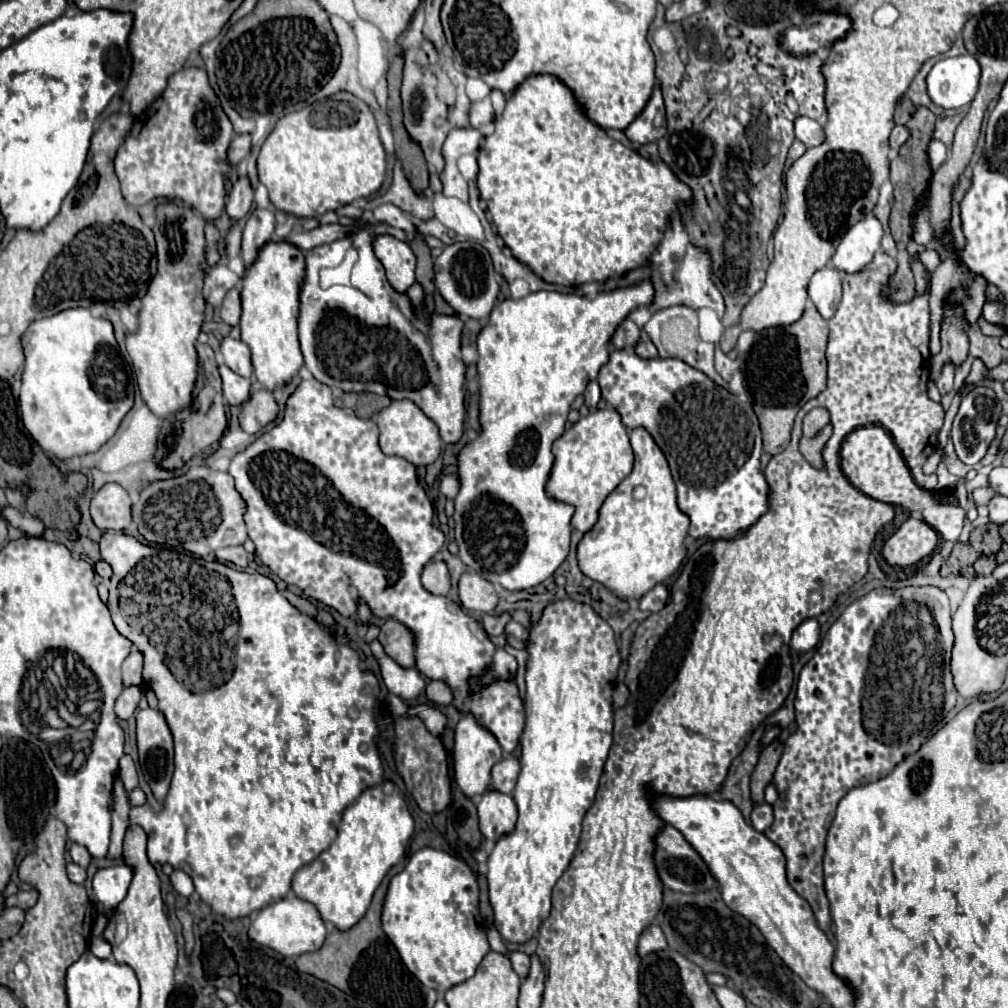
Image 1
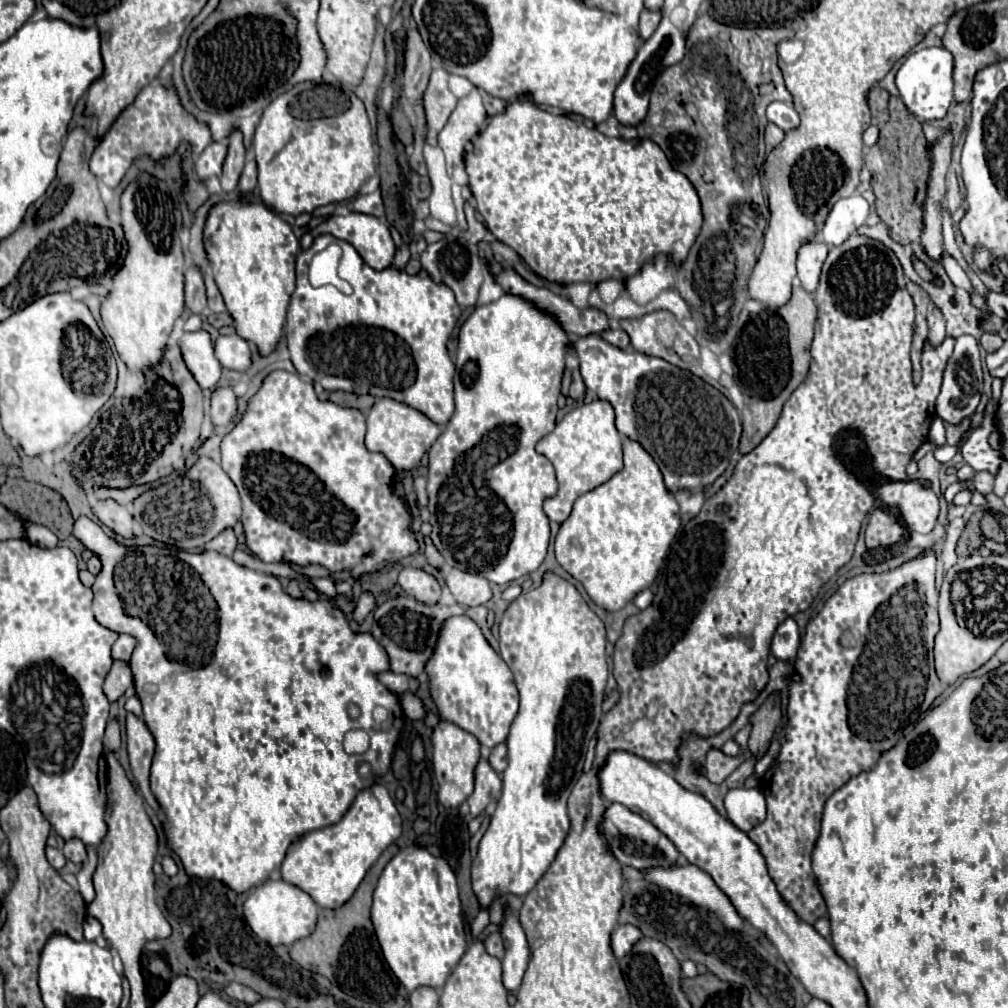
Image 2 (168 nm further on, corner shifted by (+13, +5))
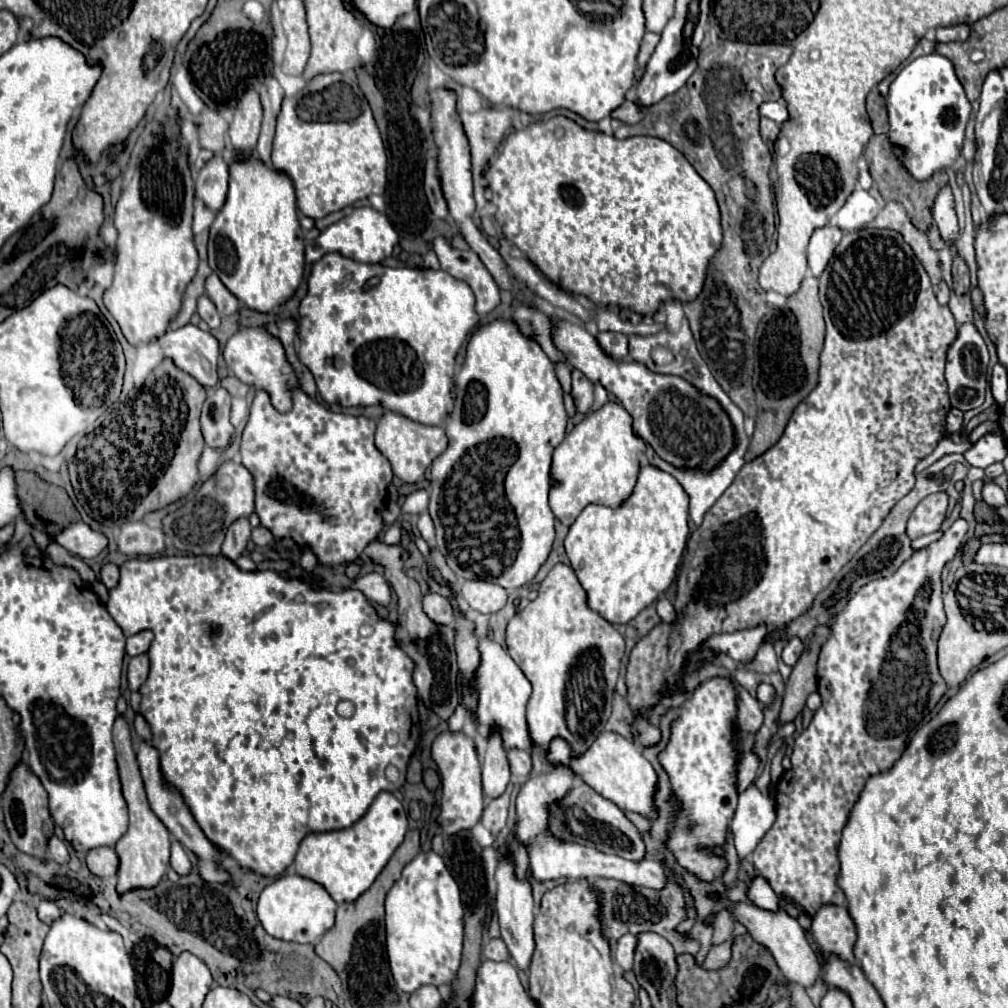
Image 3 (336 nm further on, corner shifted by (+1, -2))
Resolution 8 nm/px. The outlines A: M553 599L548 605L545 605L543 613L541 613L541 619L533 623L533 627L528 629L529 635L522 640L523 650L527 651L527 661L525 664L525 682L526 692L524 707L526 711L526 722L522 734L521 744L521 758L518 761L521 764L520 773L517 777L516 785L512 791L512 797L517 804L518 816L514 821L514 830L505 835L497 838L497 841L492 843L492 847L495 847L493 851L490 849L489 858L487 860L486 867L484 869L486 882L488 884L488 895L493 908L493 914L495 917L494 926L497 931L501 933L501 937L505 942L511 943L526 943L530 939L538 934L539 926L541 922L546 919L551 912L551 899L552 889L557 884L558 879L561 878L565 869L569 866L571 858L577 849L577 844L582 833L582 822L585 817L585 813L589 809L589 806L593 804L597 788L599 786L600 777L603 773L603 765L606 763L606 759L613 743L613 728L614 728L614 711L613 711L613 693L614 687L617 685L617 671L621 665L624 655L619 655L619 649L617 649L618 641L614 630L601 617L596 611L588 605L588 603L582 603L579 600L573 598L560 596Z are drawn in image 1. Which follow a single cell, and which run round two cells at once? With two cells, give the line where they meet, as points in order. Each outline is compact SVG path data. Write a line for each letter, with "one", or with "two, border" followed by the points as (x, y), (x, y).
A: one

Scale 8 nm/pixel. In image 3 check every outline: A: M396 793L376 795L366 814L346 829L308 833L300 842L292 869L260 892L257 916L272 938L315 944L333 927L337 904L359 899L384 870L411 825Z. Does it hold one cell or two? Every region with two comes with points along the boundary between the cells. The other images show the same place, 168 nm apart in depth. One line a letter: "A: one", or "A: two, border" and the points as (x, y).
A: two, border (290, 870), (318, 882), (337, 903)

